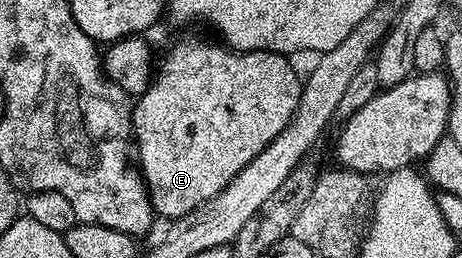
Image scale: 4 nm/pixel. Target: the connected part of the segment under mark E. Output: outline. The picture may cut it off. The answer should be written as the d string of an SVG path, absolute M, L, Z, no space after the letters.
M183 38L180 42L175 42L171 46L171 51L167 54L167 59L163 62L163 67L158 67L153 81L144 94L138 95L131 111L131 128L133 131L133 146L139 149L138 169L141 171L143 181L147 184L147 193L151 195L151 208L156 215L159 214L166 220L174 220L193 212L201 204L205 204L213 196L217 196L229 183L235 179L266 146L271 143L278 134L289 124L293 112L299 103L299 97L303 91L301 74L291 67L292 59L282 54L271 54L267 50L244 50L242 52L228 48L218 41L206 42L203 38Z

